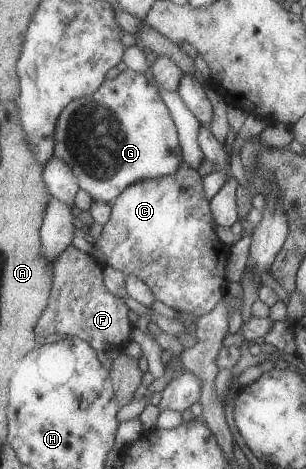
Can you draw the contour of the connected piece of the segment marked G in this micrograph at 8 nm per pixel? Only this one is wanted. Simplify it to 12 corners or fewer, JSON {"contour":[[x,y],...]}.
{"contour":[[130,68],[73,99],[53,153],[92,201],[178,169],[176,126]]}

